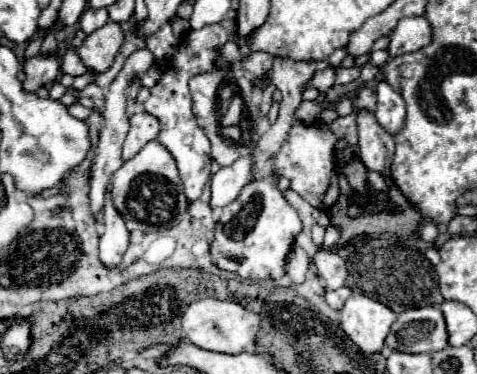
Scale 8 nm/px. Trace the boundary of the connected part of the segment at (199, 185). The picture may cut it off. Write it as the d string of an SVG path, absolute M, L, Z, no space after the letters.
M206 25L202 29L188 31L186 37L178 43L178 51L172 57L172 61L170 61L168 69L164 71L162 79L150 89L150 97L144 103L146 111L160 121L158 141L176 159L178 175L184 183L188 203L194 203L200 197L204 185L210 179L210 163L212 163L210 141L206 139L204 131L198 127L198 123L194 119L194 113L192 113L192 97L190 97L190 89L188 89L188 79L198 75L198 73L216 69L214 61L222 59L222 55L218 55L214 49L224 45L226 41L228 41L228 33L222 25Z

